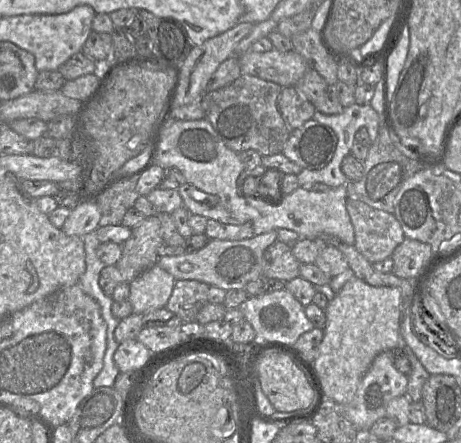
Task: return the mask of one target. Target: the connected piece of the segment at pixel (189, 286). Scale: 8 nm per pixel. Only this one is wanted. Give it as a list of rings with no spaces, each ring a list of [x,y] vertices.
[[[176,280],[166,308],[182,322],[195,322],[199,310],[208,302],[210,286],[195,280]]]

